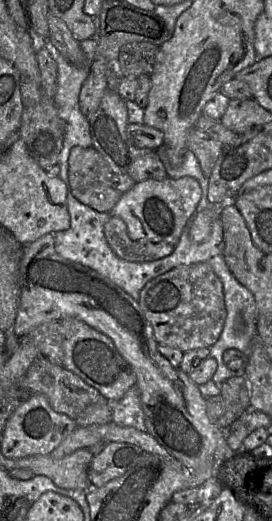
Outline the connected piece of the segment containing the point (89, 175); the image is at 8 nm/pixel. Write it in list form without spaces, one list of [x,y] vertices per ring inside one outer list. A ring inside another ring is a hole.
[[[92,146],[74,147],[68,159],[68,180],[73,196],[98,212],[110,213],[122,193],[112,186],[114,173]]]

